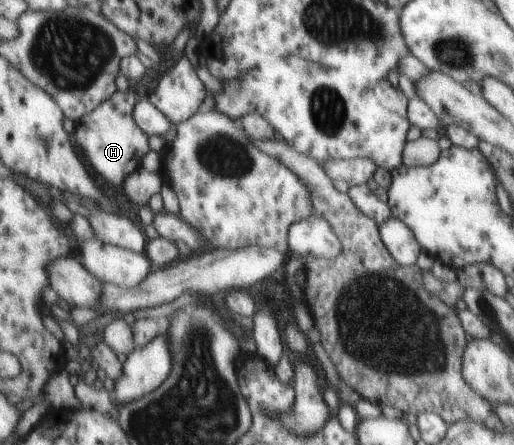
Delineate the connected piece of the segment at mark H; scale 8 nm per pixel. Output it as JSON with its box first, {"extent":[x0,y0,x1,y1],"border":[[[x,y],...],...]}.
{"extent":[75,84,149,185],"border":[[[129,84],[126,94],[117,92],[103,107],[97,107],[87,119],[81,119],[75,131],[75,145],[83,151],[89,165],[111,185],[121,183],[129,173],[139,169],[139,159],[149,153],[149,137],[141,131],[141,127],[133,119],[135,109],[135,85]]]}

